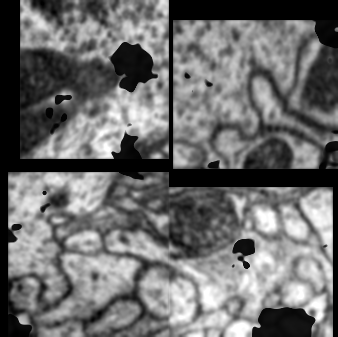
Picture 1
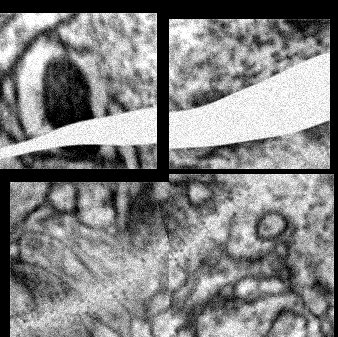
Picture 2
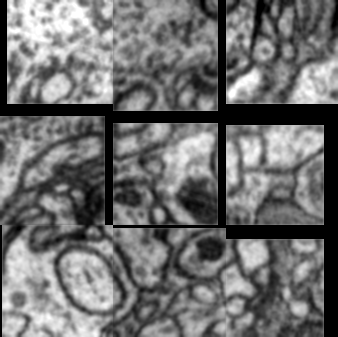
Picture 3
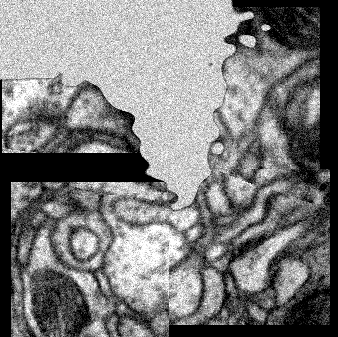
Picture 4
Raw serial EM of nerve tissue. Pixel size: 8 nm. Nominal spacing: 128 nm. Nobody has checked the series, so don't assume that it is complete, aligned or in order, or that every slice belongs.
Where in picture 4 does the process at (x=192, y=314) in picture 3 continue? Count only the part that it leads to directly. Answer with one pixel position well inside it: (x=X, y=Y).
(x=215, y=288)

